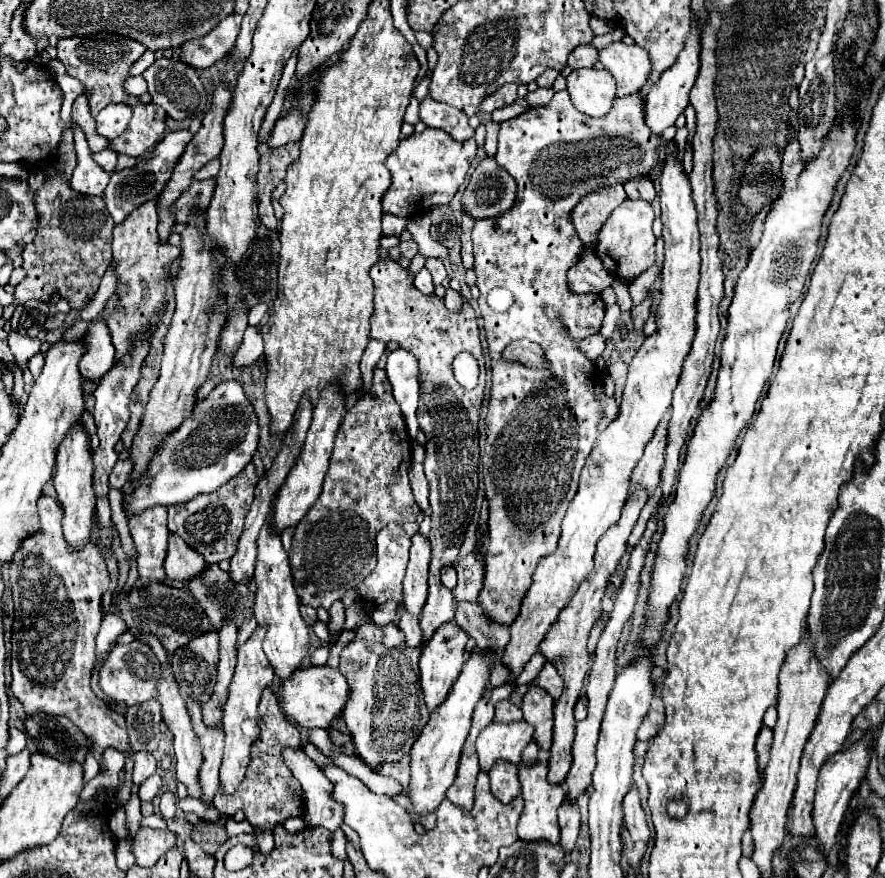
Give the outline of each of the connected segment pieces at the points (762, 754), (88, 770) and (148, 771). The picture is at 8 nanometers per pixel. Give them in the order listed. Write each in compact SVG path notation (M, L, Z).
M762 726L760 734L758 734L758 742L756 742L756 752L758 752L758 766L760 770L766 768L768 760L770 760L770 744L772 744L772 728Z
M88 738L88 746L86 746L86 757L84 762L84 782L87 783L91 780L96 774L99 772L99 764L98 761L94 758L92 748L93 742Z
M132 752L130 758L134 760L134 767L132 773L132 781L134 784L142 784L148 776L152 776L156 772L156 758L152 754L146 752Z

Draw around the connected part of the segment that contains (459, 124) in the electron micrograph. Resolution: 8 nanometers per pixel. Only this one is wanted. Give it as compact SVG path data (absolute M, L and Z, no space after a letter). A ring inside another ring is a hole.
M430 98L420 102L420 120L426 126L448 132L454 140L468 140L474 136L474 130L468 124L468 116L462 110L450 108L442 102L434 102Z

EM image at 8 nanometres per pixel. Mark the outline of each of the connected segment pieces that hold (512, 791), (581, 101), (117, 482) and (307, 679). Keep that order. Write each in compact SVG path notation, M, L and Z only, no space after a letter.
M498 760L490 770L490 784L494 796L498 796L500 802L510 802L522 790L518 782L518 766L506 760Z
M580 68L568 76L572 104L590 116L606 116L616 98L616 80L606 70Z
M118 460L116 466L114 466L114 470L110 472L110 482L108 482L108 486L120 490L122 484L126 484L130 472L132 472L132 462L130 462L130 460Z
M312 666L312 668L300 668L296 670L282 686L280 686L280 700L284 704L284 710L290 718L298 722L298 726L304 728L332 728L334 720L344 712L350 686L346 678L340 674L340 670L330 666Z

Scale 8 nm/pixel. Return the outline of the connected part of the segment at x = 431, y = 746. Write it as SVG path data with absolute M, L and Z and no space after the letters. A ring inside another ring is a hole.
M482 652L470 654L454 684L454 692L450 692L446 704L442 704L438 712L430 714L426 728L422 730L420 738L414 742L414 748L410 750L410 786L406 796L410 798L412 812L416 816L426 816L430 812L436 812L442 800L446 798L446 790L452 786L456 778L460 750L466 740L466 732L470 730L470 718L474 706L482 698L482 692L486 690L488 684L490 684L490 660L486 660Z

